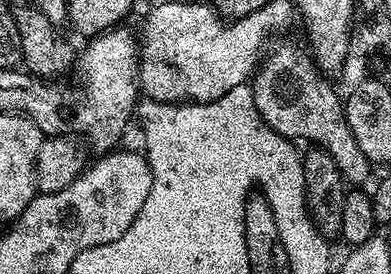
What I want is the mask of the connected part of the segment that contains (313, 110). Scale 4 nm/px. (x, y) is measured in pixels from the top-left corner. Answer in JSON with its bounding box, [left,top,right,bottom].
[250,43,373,187]

